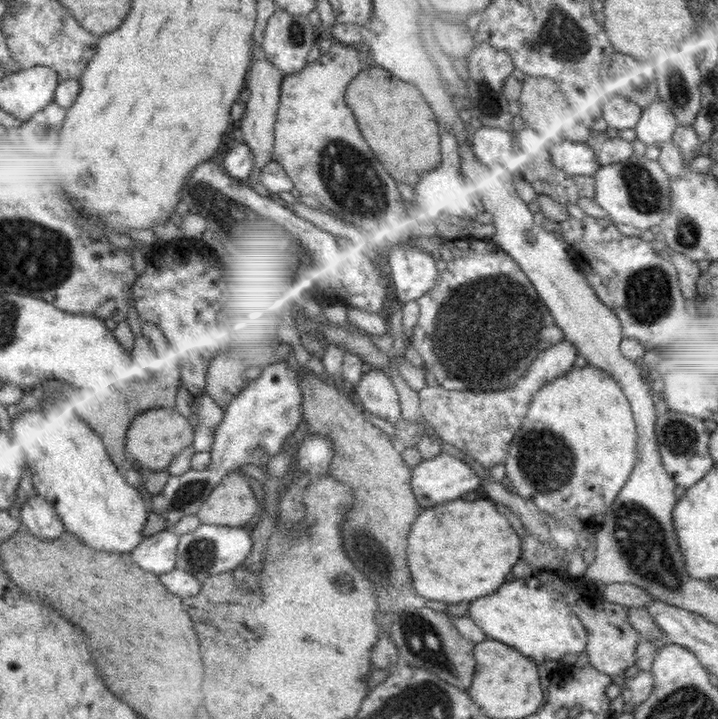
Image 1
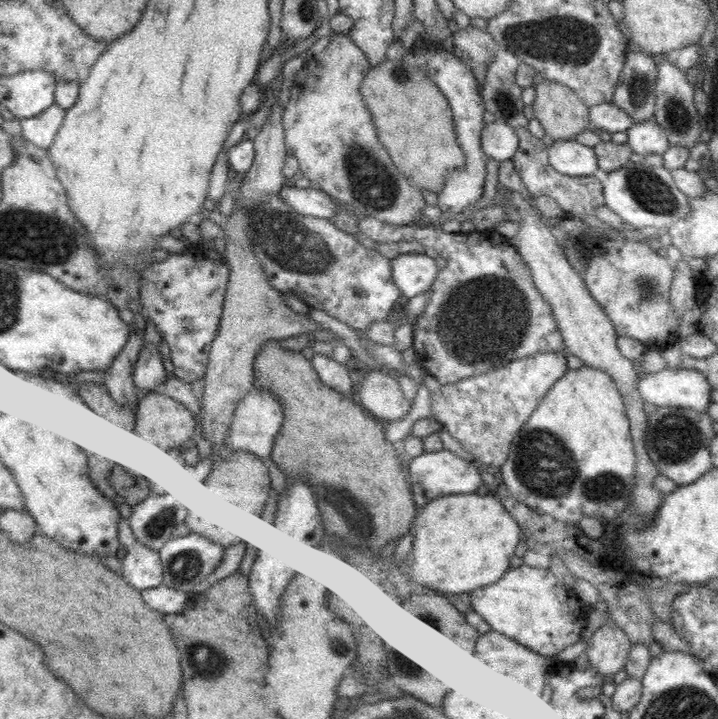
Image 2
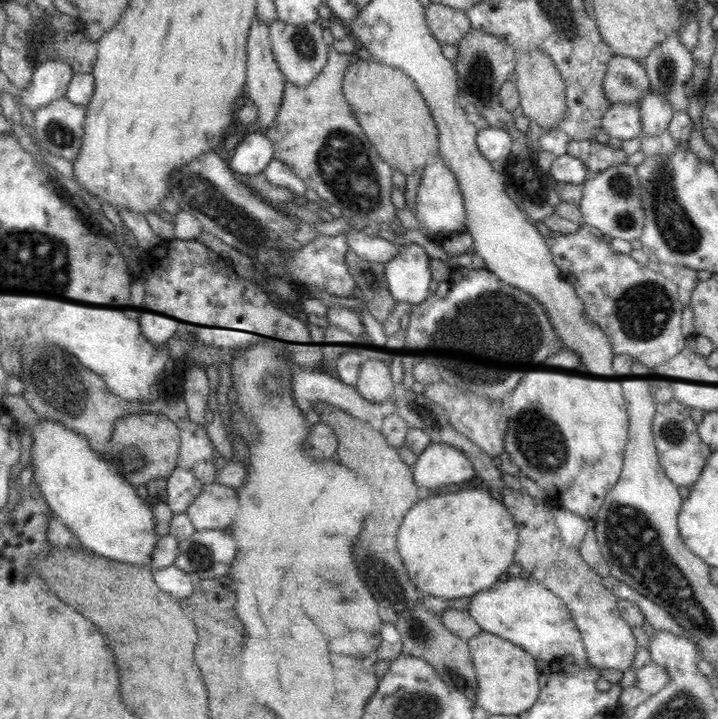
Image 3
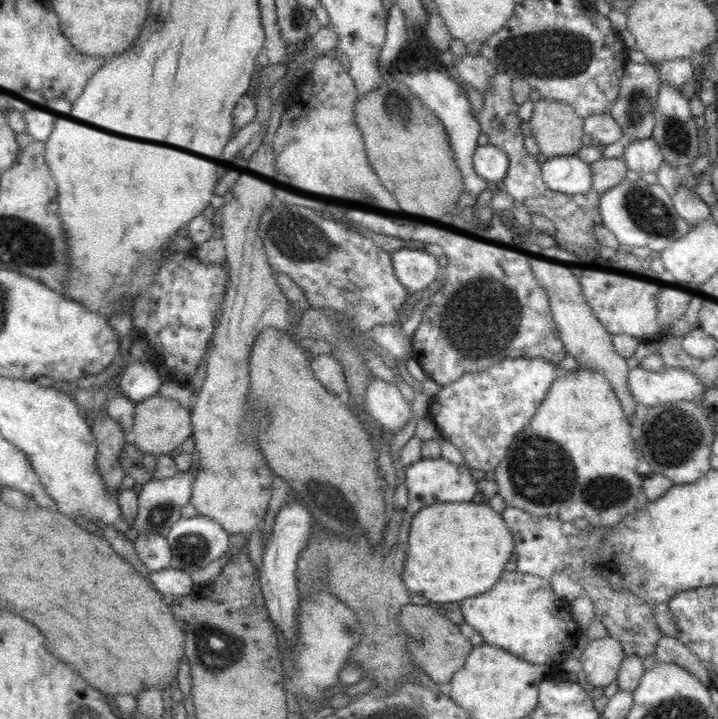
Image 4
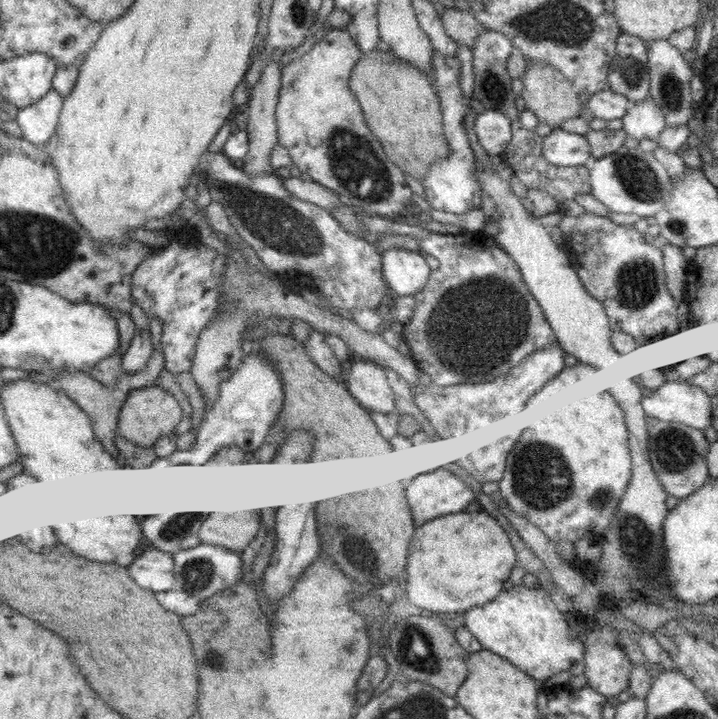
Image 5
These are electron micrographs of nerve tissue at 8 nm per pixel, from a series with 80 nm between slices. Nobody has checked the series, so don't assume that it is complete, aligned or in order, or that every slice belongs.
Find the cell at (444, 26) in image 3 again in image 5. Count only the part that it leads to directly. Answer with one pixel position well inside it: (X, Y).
(460, 26)

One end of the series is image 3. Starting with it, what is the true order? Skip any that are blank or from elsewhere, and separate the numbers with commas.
3, 1, 5, 2, 4

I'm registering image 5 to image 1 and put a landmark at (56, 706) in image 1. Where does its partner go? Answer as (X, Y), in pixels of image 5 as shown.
(51, 715)

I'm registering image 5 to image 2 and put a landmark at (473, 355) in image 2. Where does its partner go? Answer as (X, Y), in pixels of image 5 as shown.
(466, 359)

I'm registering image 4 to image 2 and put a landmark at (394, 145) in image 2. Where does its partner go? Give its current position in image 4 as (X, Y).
(385, 167)

